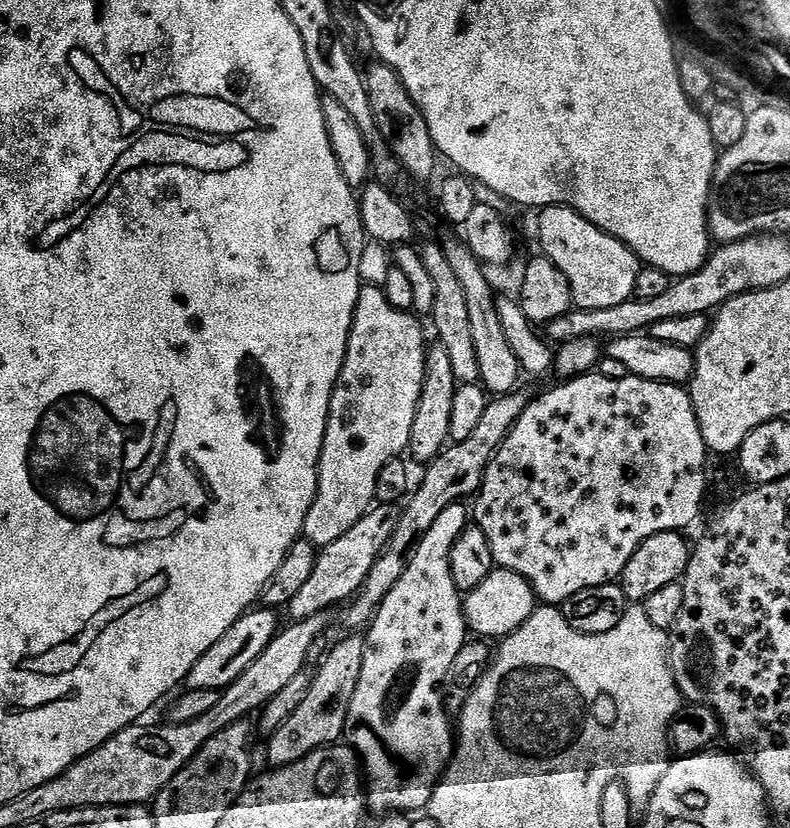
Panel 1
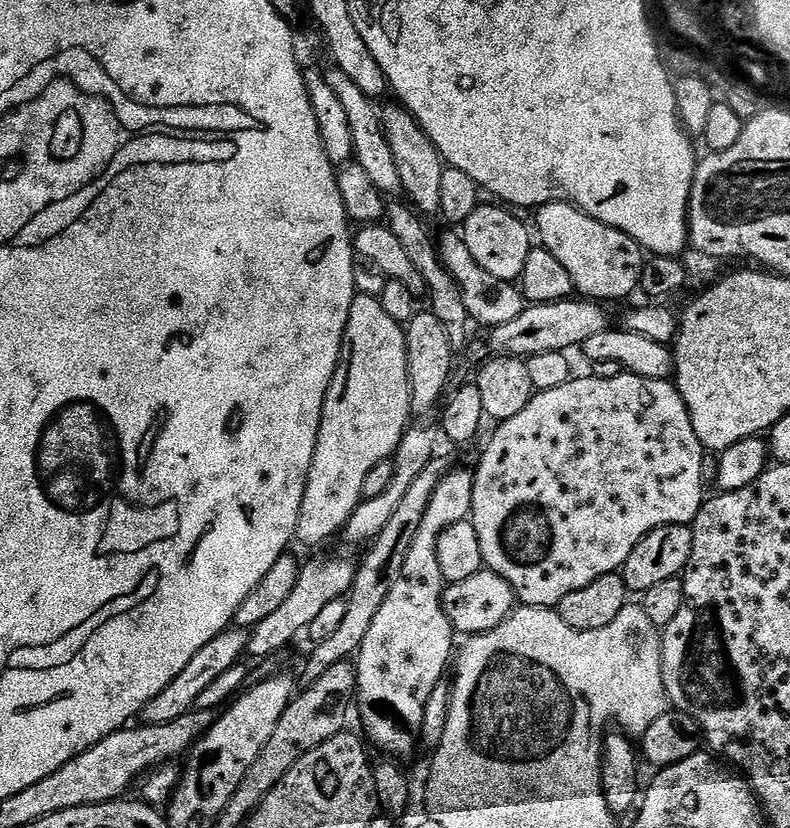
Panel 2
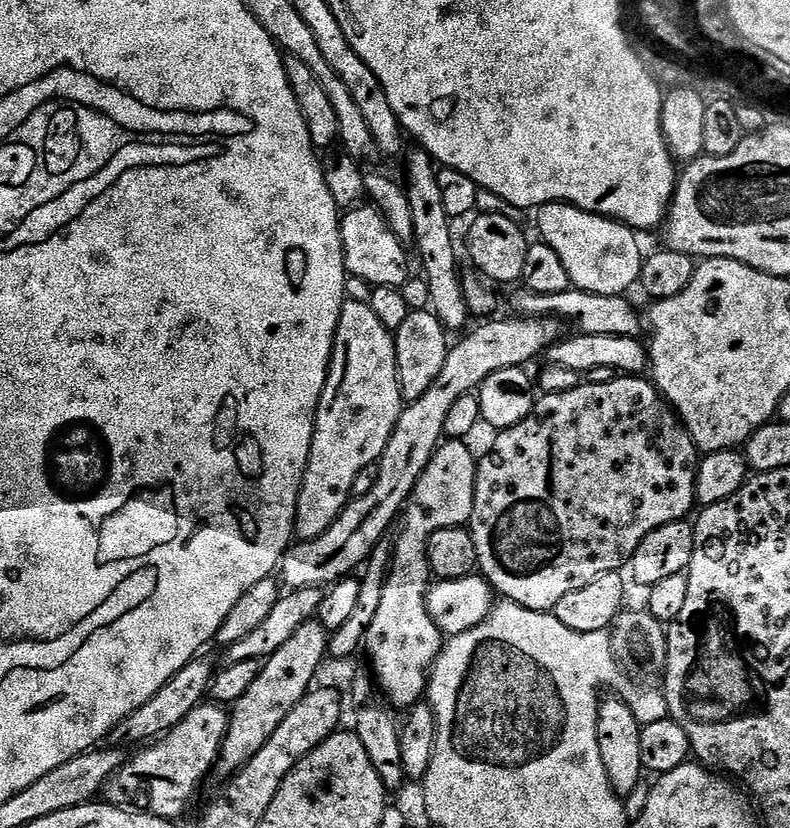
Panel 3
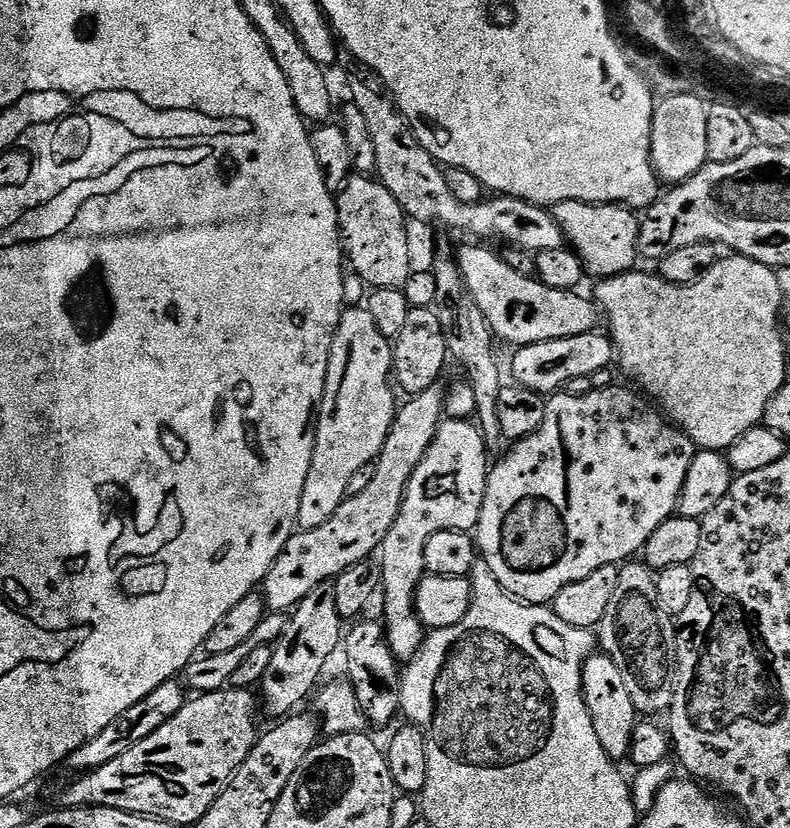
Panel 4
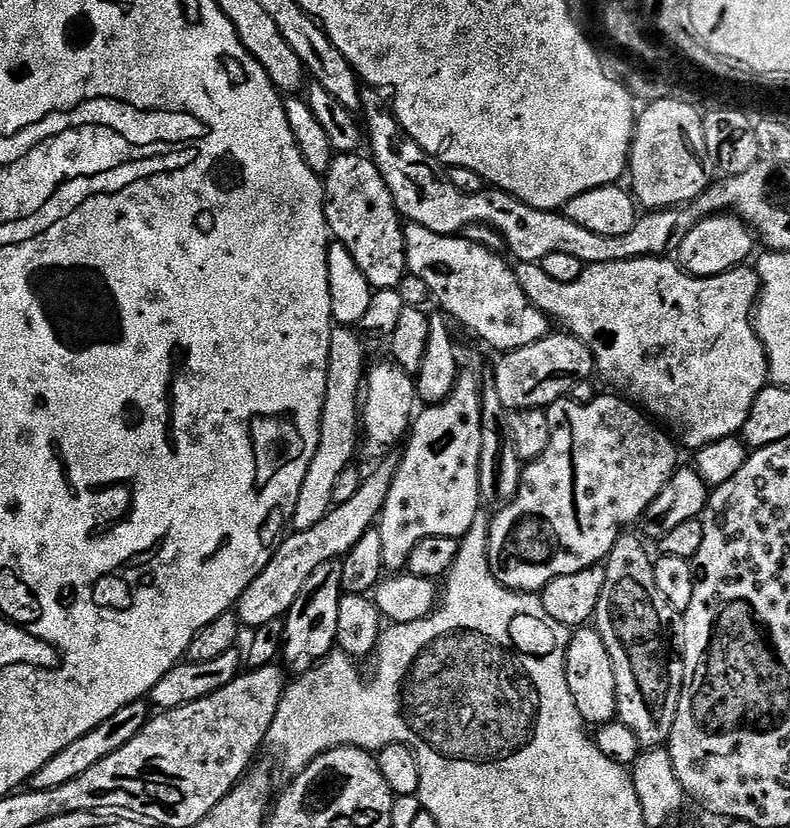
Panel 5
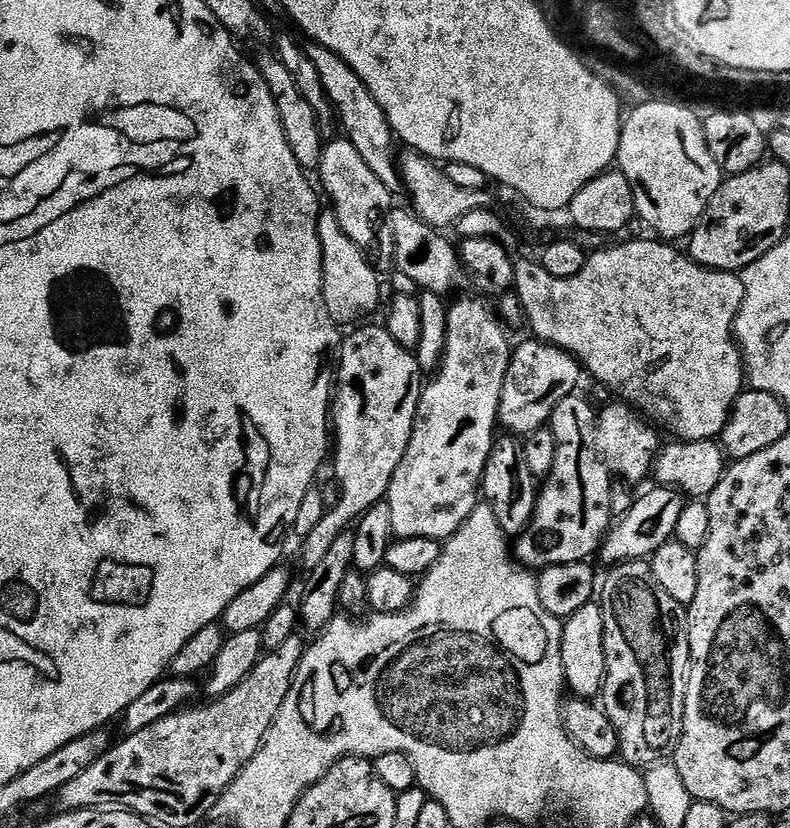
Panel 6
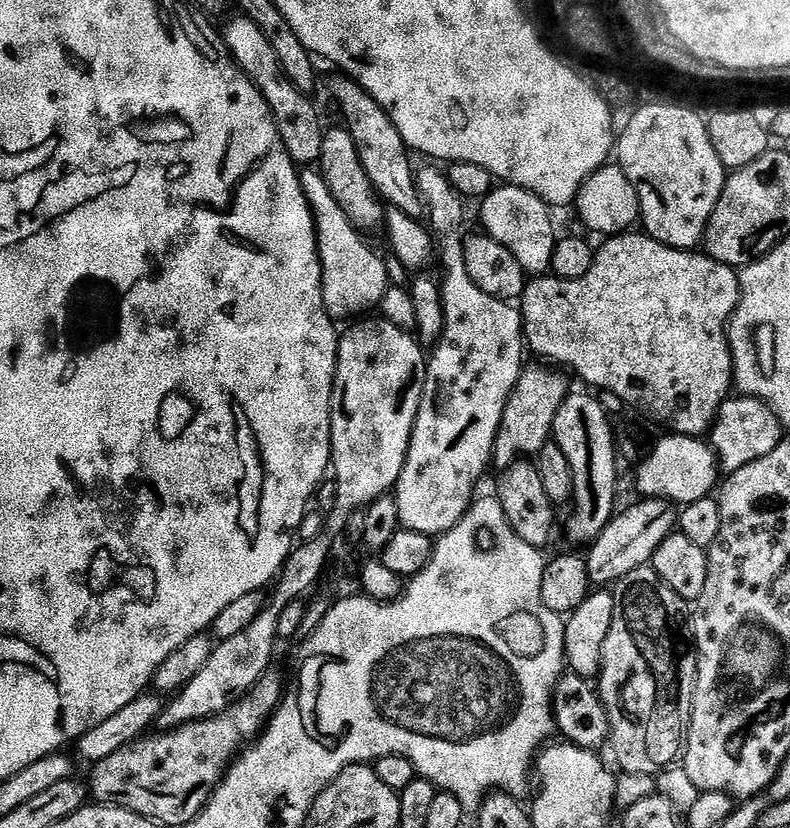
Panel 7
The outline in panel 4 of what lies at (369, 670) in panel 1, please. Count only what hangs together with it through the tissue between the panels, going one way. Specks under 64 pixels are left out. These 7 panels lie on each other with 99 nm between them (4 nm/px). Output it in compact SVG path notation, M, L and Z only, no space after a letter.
M445 419L406 486L400 516L386 534L382 545L384 557L380 560L379 568L382 573L382 600L384 596L382 625L389 650L397 661L411 660L424 645L426 629L416 616L416 588L426 575L426 542L447 528L467 533L475 529L488 481L488 452L490 448L484 443L484 433L475 423Z

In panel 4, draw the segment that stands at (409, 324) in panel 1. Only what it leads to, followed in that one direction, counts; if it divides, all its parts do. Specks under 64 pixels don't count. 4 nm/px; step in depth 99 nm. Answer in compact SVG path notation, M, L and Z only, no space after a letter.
M345 307L332 339L324 397L320 399L320 407L314 417L314 454L310 458L310 474L306 474L306 486L302 486L302 502L298 502L296 523L299 531L314 530L322 526L322 522L330 522L338 506L349 495L353 487L352 479L380 457L398 407L398 399L392 390L394 391L393 345L378 330L367 307Z

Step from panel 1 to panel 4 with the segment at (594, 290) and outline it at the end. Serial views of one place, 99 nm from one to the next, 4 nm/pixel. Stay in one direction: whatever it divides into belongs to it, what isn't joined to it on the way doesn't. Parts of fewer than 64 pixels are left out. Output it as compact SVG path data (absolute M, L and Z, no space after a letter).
M567 200L551 205L550 211L589 277L621 276L623 272L631 272L637 267L641 217L633 209L619 204L587 204Z

